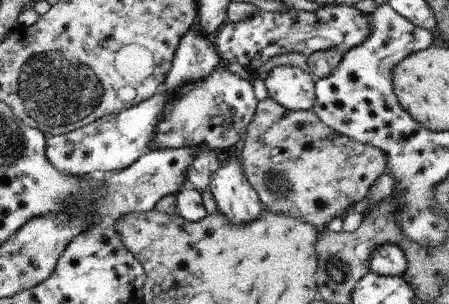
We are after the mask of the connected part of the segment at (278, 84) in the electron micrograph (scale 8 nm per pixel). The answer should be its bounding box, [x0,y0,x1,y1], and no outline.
[264,66,315,110]

